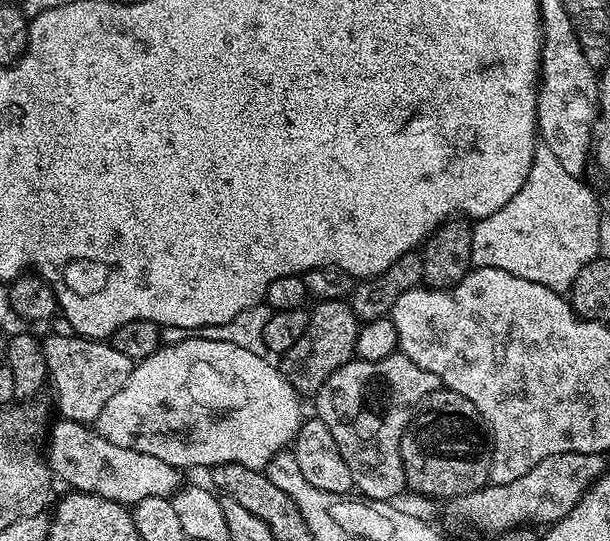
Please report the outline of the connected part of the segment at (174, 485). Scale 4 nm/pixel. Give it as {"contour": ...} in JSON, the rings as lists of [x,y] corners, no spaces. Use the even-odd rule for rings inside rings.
{"contour":[[[64,418],[58,419],[58,424],[54,426],[53,433],[52,428],[48,433],[49,436],[49,452],[47,448],[47,463],[56,479],[61,480],[65,484],[70,484],[68,487],[70,489],[76,490],[78,492],[90,492],[96,496],[102,496],[107,498],[111,502],[119,502],[120,504],[126,506],[134,506],[139,502],[142,502],[143,498],[163,498],[172,497],[178,489],[182,487],[183,481],[181,481],[182,473],[175,466],[171,466],[167,462],[163,462],[163,458],[155,458],[151,454],[139,454],[139,450],[127,450],[127,446],[115,446],[115,442],[107,442],[107,438],[103,438],[99,435],[89,424],[80,424],[77,420],[67,420]]]}

